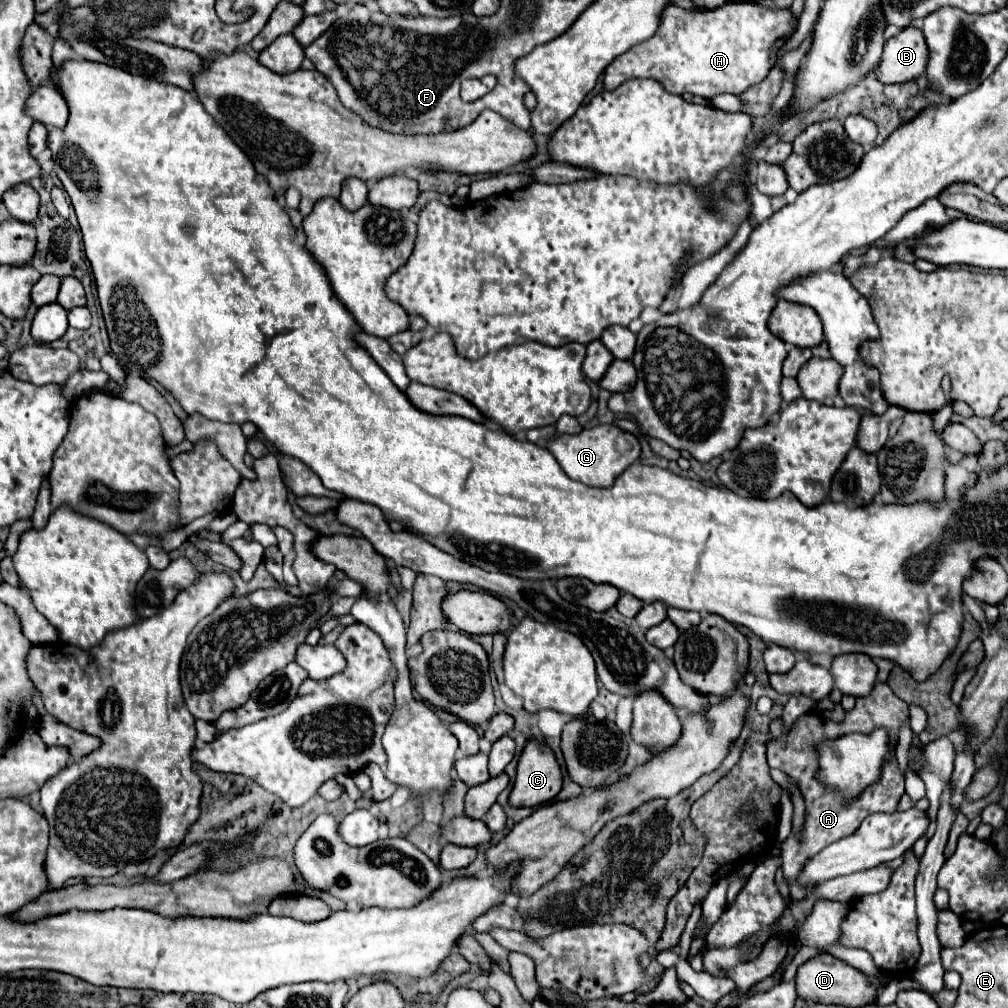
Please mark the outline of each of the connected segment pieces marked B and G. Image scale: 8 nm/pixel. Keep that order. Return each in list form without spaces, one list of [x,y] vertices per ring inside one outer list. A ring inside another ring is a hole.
[[[907,26],[885,44],[875,78],[883,84],[919,78],[927,68],[927,54],[929,52],[921,30]]]
[[[599,424],[599,426],[593,426],[593,428],[585,428],[581,430],[579,434],[575,436],[557,436],[553,440],[549,440],[547,444],[547,450],[557,458],[557,462],[563,466],[563,472],[577,480],[577,482],[583,482],[587,486],[599,486],[599,488],[607,488],[615,482],[615,478],[627,468],[631,466],[639,454],[641,454],[641,444],[637,440],[637,436],[633,434],[627,434],[623,432],[621,428],[617,428],[615,424]],[[617,436],[625,436],[631,444],[631,450],[627,452],[619,452],[615,448],[615,438]]]

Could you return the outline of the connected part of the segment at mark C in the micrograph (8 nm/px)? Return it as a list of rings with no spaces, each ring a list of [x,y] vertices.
[[[529,740],[519,764],[509,804],[515,808],[533,808],[549,802],[561,790],[561,770],[553,750],[547,744]]]

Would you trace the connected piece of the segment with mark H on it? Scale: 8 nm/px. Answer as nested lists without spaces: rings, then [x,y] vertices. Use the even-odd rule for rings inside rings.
[[[729,2],[701,12],[669,4],[657,32],[607,66],[605,88],[615,90],[631,78],[653,78],[671,94],[691,92],[703,98],[725,92],[741,94],[767,78],[773,42],[793,32],[795,26],[797,22],[787,8],[767,10],[753,2]]]

